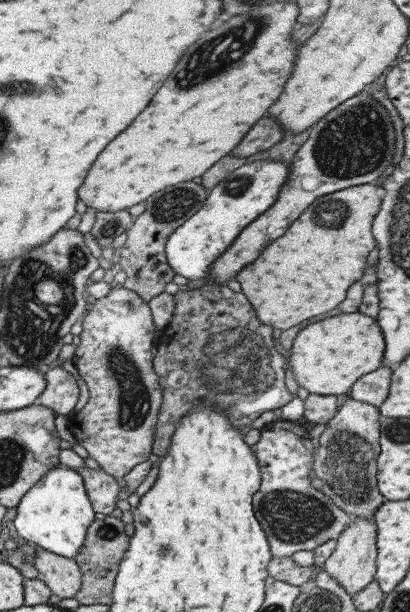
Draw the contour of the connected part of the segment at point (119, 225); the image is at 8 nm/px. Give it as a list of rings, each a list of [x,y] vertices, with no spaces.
[[[128,210],[117,212],[96,212],[96,221],[90,230],[93,238],[102,247],[112,247],[112,242],[133,224],[133,217]]]

